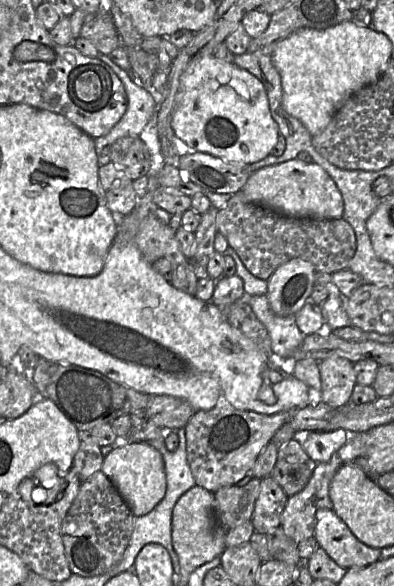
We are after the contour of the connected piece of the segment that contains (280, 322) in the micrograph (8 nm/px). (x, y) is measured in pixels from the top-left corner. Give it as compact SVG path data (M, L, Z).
M266 295L250 296L249 305L267 330L273 352L283 358L293 358L306 336L298 328L294 316L276 315L271 310Z

